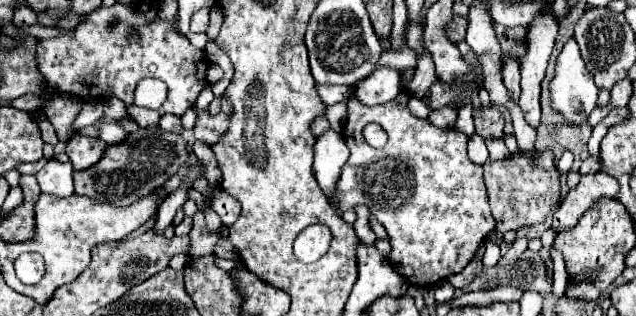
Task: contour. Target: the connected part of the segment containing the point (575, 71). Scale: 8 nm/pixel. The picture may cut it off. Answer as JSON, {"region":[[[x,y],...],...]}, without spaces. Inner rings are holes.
{"region":[[[571,38],[565,46],[563,52],[557,58],[557,66],[555,66],[555,78],[551,82],[551,106],[555,112],[563,114],[565,120],[581,124],[587,122],[589,112],[597,106],[597,86],[593,82],[593,76],[589,74],[589,70],[585,68],[585,62],[579,54],[579,46],[575,42],[575,38]]]}

